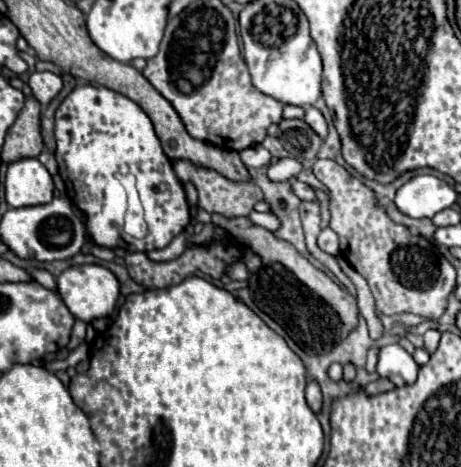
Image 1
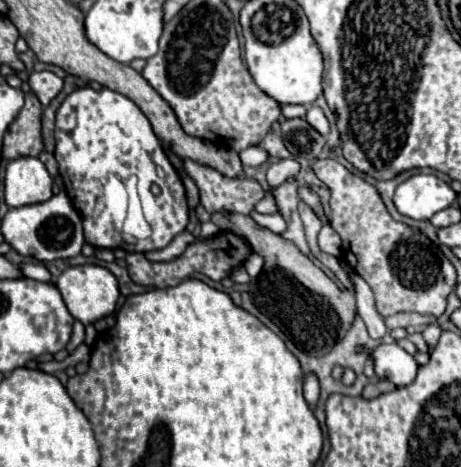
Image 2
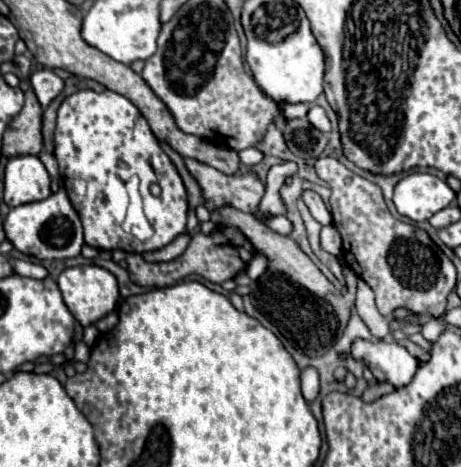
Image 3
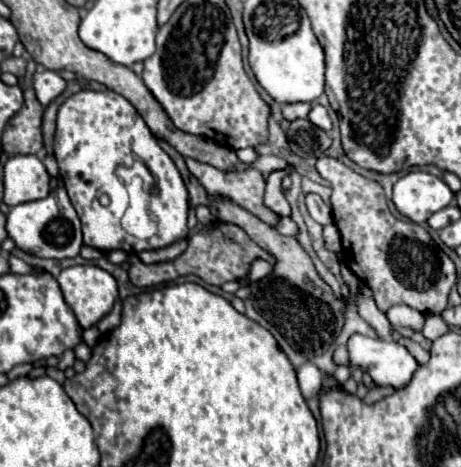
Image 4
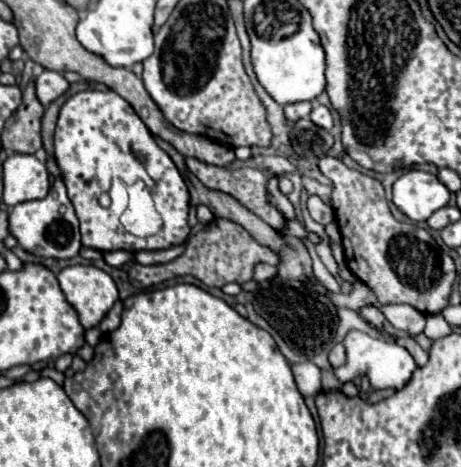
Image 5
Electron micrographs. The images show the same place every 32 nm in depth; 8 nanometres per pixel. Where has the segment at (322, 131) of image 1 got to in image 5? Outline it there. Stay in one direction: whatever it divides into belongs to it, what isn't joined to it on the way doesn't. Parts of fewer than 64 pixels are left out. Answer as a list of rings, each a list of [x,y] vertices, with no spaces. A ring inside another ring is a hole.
[[[314,104],[312,112],[310,112],[310,120],[312,120],[316,126],[324,128],[324,130],[330,130],[330,128],[332,128],[330,110],[328,110],[326,106],[322,106],[322,104]]]

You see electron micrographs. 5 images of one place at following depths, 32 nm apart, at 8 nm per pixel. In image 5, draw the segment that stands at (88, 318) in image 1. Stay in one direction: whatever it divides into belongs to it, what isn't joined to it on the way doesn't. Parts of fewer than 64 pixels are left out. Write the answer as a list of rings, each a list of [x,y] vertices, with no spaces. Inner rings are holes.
[[[68,266],[58,274],[58,282],[86,330],[98,326],[118,300],[112,276],[96,266]]]

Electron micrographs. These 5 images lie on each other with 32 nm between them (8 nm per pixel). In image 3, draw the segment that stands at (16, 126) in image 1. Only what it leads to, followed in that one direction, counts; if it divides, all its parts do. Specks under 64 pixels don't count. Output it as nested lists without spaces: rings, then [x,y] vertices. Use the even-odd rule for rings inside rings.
[[[32,90],[26,92],[26,102],[20,114],[8,124],[8,130],[4,132],[4,144],[2,154],[6,158],[32,154],[38,156],[42,150],[42,106],[36,100],[36,94]]]

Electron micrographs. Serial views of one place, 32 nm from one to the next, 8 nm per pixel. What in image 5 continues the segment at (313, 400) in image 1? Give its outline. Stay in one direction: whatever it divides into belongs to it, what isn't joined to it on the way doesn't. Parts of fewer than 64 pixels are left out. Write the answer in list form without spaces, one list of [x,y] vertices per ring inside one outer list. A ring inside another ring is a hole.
[[[302,362],[302,364],[294,364],[292,370],[302,396],[316,396],[320,392],[320,368],[316,364]]]

